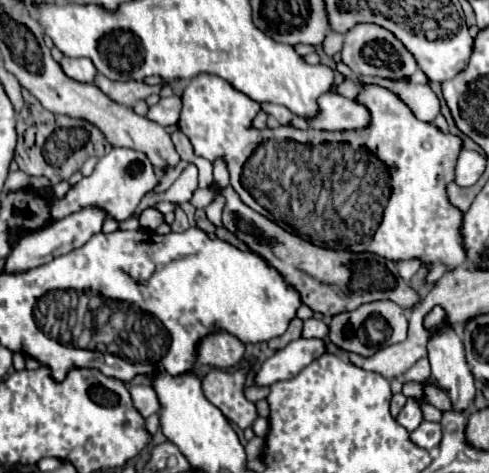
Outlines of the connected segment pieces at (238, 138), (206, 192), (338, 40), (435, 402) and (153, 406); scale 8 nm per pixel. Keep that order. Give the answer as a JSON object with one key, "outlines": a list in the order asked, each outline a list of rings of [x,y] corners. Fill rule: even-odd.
{"outlines":[[[[197,75],[189,81],[185,93],[182,97],[181,119],[179,119],[179,129],[189,137],[193,149],[197,155],[207,157],[207,159],[217,159],[223,157],[227,163],[227,169],[231,173],[231,187],[239,193],[241,201],[255,209],[257,213],[261,211],[259,203],[243,189],[241,185],[241,171],[249,155],[255,151],[259,143],[265,141],[265,129],[257,131],[251,127],[253,117],[261,109],[258,103],[251,103],[247,95],[241,95],[241,91],[233,91],[225,79],[217,79],[217,75]]],[[[197,189],[191,197],[191,205],[197,209],[205,209],[205,205],[209,205],[215,199],[215,191],[213,189]]],[[[329,31],[329,35],[325,37],[325,43],[323,43],[323,49],[327,55],[335,55],[339,53],[343,47],[343,35],[337,33],[337,31]]],[[[425,383],[423,385],[423,399],[427,403],[431,403],[433,407],[437,407],[439,411],[447,411],[449,409],[449,397],[443,393],[441,387],[437,387],[433,383]]],[[[133,385],[133,387],[129,387],[129,393],[131,393],[133,407],[143,417],[149,417],[149,415],[153,415],[153,413],[159,411],[157,395],[155,395],[155,391],[149,385]]]]}

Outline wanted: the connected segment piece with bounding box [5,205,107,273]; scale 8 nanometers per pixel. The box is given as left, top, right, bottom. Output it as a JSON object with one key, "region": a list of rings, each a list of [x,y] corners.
{"region":[[[89,205],[89,207],[83,207],[81,211],[77,211],[73,215],[67,215],[63,219],[59,219],[59,221],[53,221],[43,231],[31,231],[31,233],[27,233],[17,243],[17,247],[11,251],[11,255],[7,257],[5,273],[17,273],[17,271],[27,271],[27,269],[39,267],[39,265],[49,263],[51,259],[55,259],[59,255],[65,255],[65,253],[69,253],[69,251],[85,245],[95,233],[101,231],[105,219],[107,219],[107,213],[103,209],[99,209],[97,205]]]}

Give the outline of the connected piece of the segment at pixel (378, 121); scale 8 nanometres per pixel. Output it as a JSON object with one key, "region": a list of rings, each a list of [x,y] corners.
{"region":[[[363,83],[363,89],[355,99],[369,109],[371,123],[351,133],[343,131],[345,135],[327,133],[327,141],[365,145],[385,165],[395,167],[395,171],[391,171],[393,193],[385,207],[383,221],[375,231],[375,239],[369,245],[355,243],[353,253],[370,251],[377,257],[395,263],[419,259],[427,267],[431,267],[433,263],[441,263],[447,269],[455,269],[467,259],[461,237],[463,211],[449,203],[447,185],[455,179],[455,163],[463,141],[457,135],[443,133],[433,123],[419,121],[393,91],[375,83]]]}

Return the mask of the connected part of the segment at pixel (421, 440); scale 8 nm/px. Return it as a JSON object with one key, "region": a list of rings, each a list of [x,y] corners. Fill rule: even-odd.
{"region":[[[423,421],[413,433],[411,433],[413,443],[417,443],[423,449],[433,449],[441,443],[441,425],[433,421]]]}

